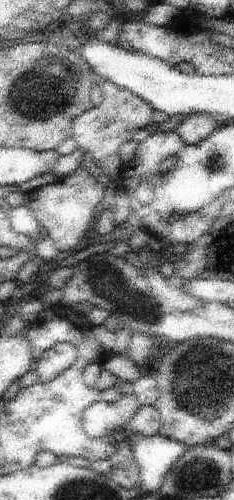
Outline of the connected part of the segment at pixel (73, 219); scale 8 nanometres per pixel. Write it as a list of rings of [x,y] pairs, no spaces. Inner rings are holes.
[[[79,165],[75,172],[65,176],[64,180],[30,190],[26,193],[27,203],[37,222],[47,230],[59,250],[76,252],[73,250],[77,250],[79,242],[85,238],[106,189],[107,186],[97,180],[93,170]]]

